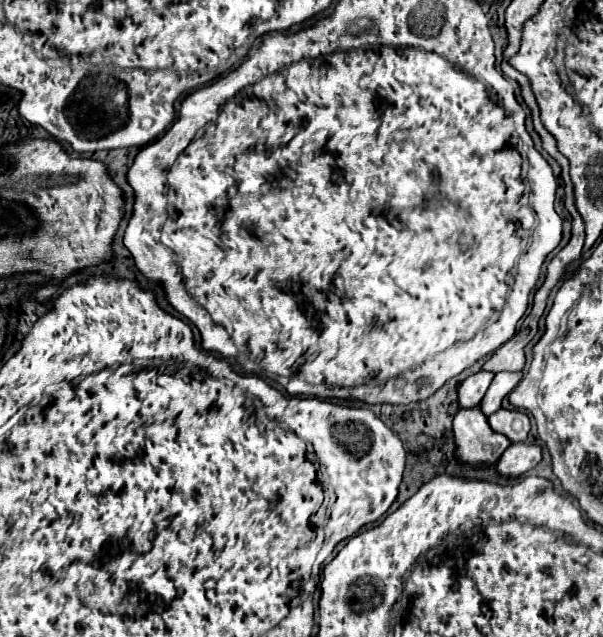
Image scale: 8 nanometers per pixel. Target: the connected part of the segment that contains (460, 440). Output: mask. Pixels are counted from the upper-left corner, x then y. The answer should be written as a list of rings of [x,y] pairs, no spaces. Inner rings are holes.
[[[480,405],[460,409],[454,417],[456,457],[464,463],[496,463],[510,439],[490,429]]]

